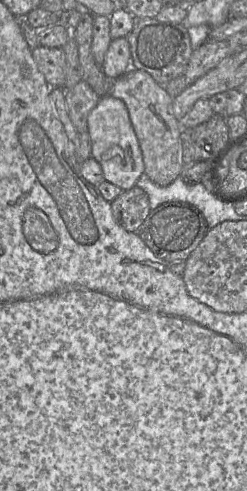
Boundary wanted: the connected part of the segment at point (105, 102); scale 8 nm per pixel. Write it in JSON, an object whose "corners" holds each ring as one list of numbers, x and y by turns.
{"corners":[[111,95,100,97,96,107,88,115,87,126,91,156,100,164,105,181,123,191,136,187,137,181,144,174,144,162,124,102]]}

